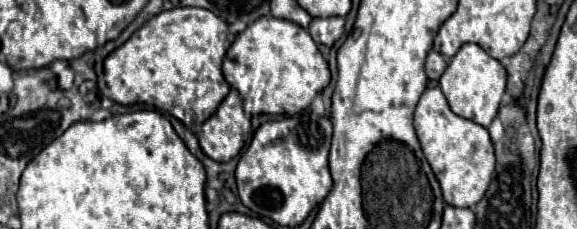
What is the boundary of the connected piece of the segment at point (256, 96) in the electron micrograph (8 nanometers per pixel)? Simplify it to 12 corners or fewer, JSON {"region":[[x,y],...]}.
{"region":[[273,16],[223,76],[247,114],[295,116],[331,78],[309,32]]}

